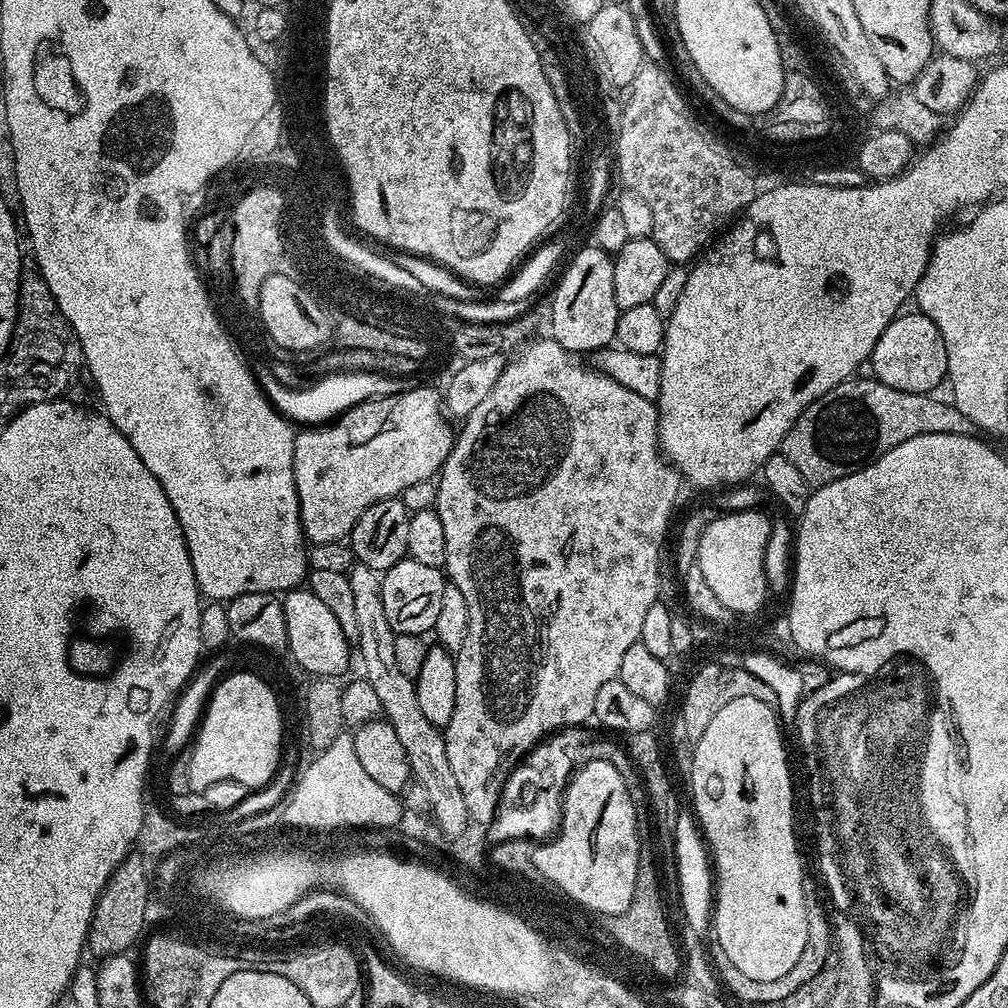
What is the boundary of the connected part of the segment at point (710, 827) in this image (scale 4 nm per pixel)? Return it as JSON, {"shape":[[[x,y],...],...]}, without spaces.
{"shape":[[[734,698],[734,702],[722,706],[698,741],[690,775],[691,807],[703,838],[716,844],[716,857],[720,860],[720,940],[724,940],[728,956],[744,968],[746,978],[758,982],[782,978],[806,947],[806,898],[802,886],[806,870],[796,845],[797,825],[788,821],[788,796],[784,791],[788,772],[782,770],[780,752],[786,740],[780,737],[776,712],[775,707],[757,698]]]}

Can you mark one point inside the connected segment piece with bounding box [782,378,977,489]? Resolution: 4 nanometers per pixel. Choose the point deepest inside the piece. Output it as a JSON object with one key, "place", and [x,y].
{"place":[851,426]}

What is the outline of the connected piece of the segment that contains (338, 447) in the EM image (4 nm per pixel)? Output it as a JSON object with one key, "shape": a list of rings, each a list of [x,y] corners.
{"shape":[[[419,386],[408,393],[363,401],[329,423],[297,431],[292,469],[305,537],[312,544],[343,541],[371,504],[399,497],[408,486],[433,479],[452,449],[454,428],[451,426],[442,411],[441,393]]]}

